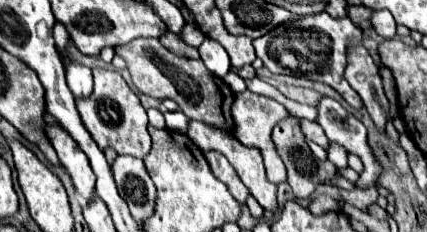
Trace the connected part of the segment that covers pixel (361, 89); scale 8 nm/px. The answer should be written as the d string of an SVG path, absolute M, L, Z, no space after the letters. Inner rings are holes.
M357 46L349 50L349 66L345 70L345 78L361 96L379 132L385 132L387 116L389 116L389 100L383 90L379 67L369 56L365 46Z

